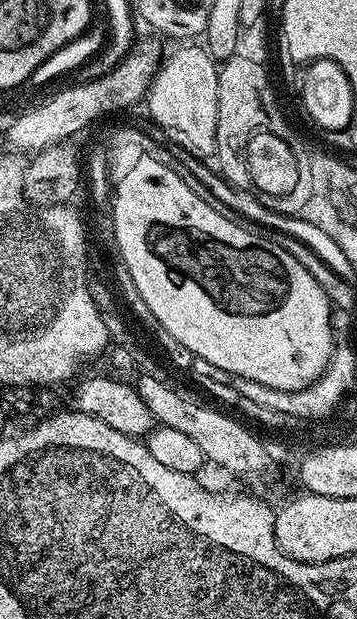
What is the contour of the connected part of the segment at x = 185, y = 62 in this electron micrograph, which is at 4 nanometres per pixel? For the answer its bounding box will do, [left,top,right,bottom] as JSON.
[144,45,219,161]

